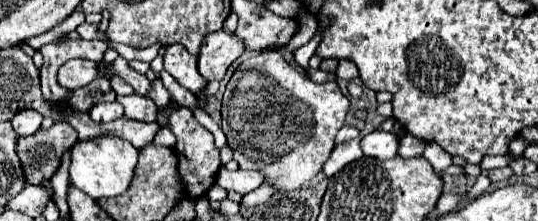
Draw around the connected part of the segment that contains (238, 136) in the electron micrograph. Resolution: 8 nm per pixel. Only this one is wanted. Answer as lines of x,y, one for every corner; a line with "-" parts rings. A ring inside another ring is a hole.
257,53
257,55
251,55
247,57
233,73
233,77
229,79
227,83
227,89
225,89
225,95
223,95
223,133
227,135
227,143
233,151
233,159
239,163
239,169
253,169
253,171
259,171
263,173
265,177
265,183
271,183
275,191
297,191
301,189
305,183
309,183
317,173
321,173
321,167
325,165
325,161
329,159
333,147
335,147
335,135
337,131
345,125
345,117
349,113
349,99
339,91
337,83
311,83
309,79
305,79
303,75
299,75
287,61
283,61
283,57
279,53

